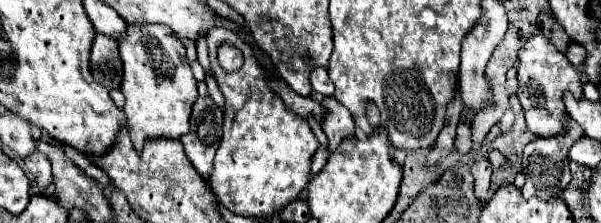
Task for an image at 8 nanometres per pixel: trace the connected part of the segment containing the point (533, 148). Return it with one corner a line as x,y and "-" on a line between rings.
565,115
565,131
555,135
555,137
537,137
535,141
527,143
525,151
523,151
523,169
525,169
525,187
523,187
523,195
525,197
533,197
539,195
541,199
551,199
555,195
561,195
563,187
567,187
567,183
571,181
571,173
569,173
569,159
567,159
567,147
571,147
571,143
575,143
575,139
583,137
583,129
579,127
577,121
573,121
569,115

